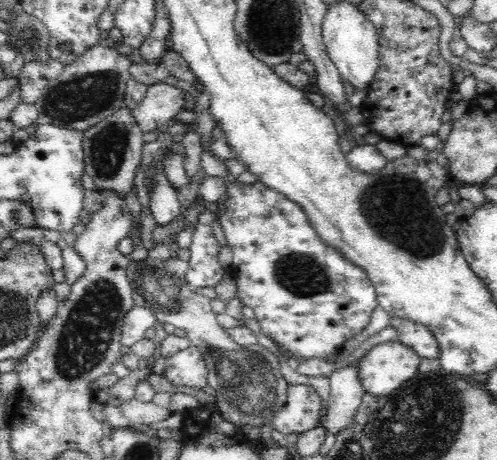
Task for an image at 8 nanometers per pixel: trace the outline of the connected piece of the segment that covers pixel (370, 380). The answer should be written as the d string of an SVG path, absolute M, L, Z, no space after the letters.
M387 341L372 347L357 364L365 392L384 400L408 379L419 374L420 357L407 346Z

